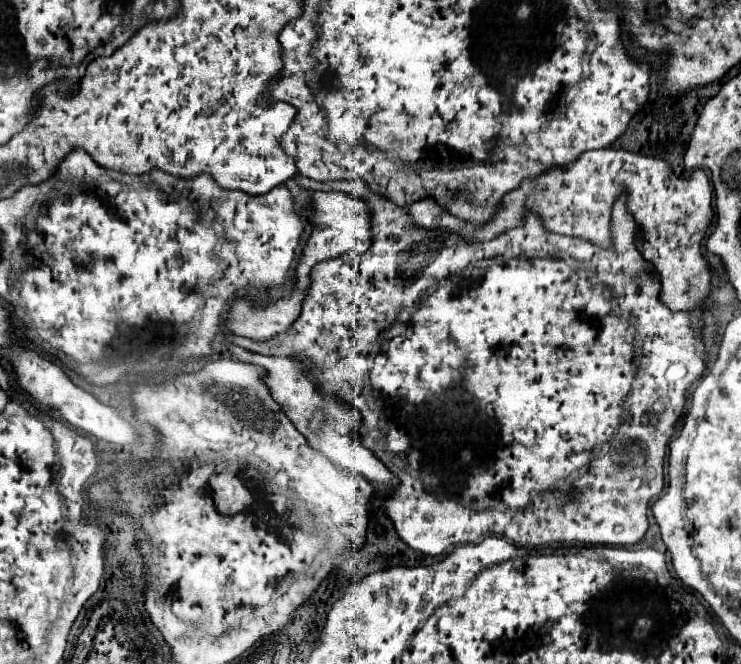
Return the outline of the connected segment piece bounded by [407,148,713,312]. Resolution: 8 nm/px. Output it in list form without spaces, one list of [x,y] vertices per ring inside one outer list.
[[[603,148],[603,150],[589,150],[581,154],[569,168],[551,168],[545,172],[545,176],[539,176],[537,180],[529,180],[529,184],[521,184],[521,188],[515,188],[509,192],[505,198],[505,208],[501,212],[495,212],[493,220],[481,228],[475,228],[469,222],[463,222],[449,212],[443,212],[437,204],[433,204],[431,198],[425,198],[421,202],[415,202],[407,208],[407,214],[411,216],[413,224],[421,224],[427,228],[443,228],[453,234],[457,234],[465,242],[487,242],[497,238],[499,234],[517,228],[525,224],[525,212],[531,208],[527,202],[529,198],[535,196],[535,216],[543,222],[543,228],[547,232],[559,232],[559,234],[569,234],[577,238],[589,238],[589,242],[601,246],[601,248],[611,248],[611,208],[613,202],[619,196],[627,198],[627,210],[633,216],[637,224],[637,248],[641,256],[653,266],[653,272],[661,278],[661,302],[671,308],[673,312],[693,312],[695,308],[705,308],[707,296],[711,292],[711,266],[701,254],[701,241],[705,231],[713,220],[713,208],[711,208],[711,184],[705,174],[705,170],[697,168],[691,172],[691,176],[681,178],[675,176],[673,168],[657,158],[657,156],[647,156],[647,154],[637,154],[637,152],[627,152],[627,150],[615,150],[615,148]]]

